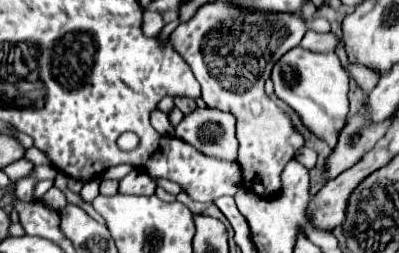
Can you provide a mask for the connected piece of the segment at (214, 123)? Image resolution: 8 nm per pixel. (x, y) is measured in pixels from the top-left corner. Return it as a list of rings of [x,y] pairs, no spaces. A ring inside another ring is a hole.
[[[197,108],[181,120],[175,136],[205,156],[237,164],[239,142],[233,114],[215,108]]]

